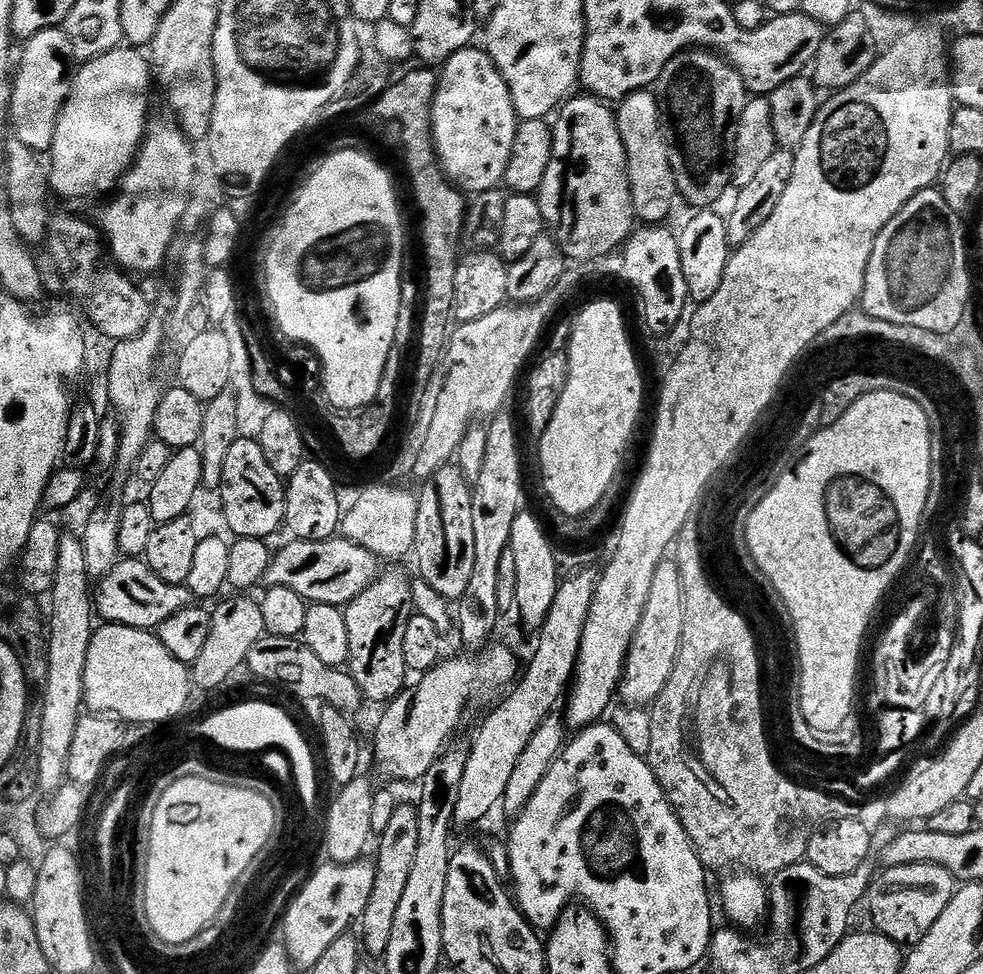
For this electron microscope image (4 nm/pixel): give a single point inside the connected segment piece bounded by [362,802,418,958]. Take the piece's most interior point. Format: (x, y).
(398, 844)

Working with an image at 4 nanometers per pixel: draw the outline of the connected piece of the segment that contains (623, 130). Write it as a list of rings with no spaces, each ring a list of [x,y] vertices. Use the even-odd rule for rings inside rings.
[[[641,90],[632,92],[625,100],[619,101],[615,114],[618,134],[622,134],[622,142],[628,159],[628,181],[630,182],[637,221],[648,226],[663,225],[667,221],[664,219],[671,214],[672,207],[678,204],[678,193],[672,167],[670,166],[670,158],[668,157],[668,147],[664,145],[664,135],[660,129],[660,115],[658,114],[655,91]]]

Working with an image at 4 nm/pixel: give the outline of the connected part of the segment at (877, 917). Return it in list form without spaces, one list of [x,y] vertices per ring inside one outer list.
[[[915,864],[914,866],[902,866],[891,870],[884,870],[872,881],[872,887],[867,892],[866,904],[872,907],[872,920],[879,933],[884,936],[901,938],[900,936],[912,936],[919,938],[924,936],[938,922],[942,910],[946,910],[948,901],[952,899],[958,887],[956,877],[951,876],[947,869],[938,864]]]

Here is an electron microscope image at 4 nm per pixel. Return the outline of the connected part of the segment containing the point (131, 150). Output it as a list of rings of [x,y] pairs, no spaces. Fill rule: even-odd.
[[[119,46],[100,57],[81,63],[75,69],[70,94],[54,126],[54,142],[50,153],[52,164],[50,160],[47,165],[48,183],[55,195],[57,192],[64,200],[92,200],[95,196],[107,197],[119,185],[140,153],[140,145],[148,131],[148,95],[152,88],[154,92],[152,65],[139,47]]]

